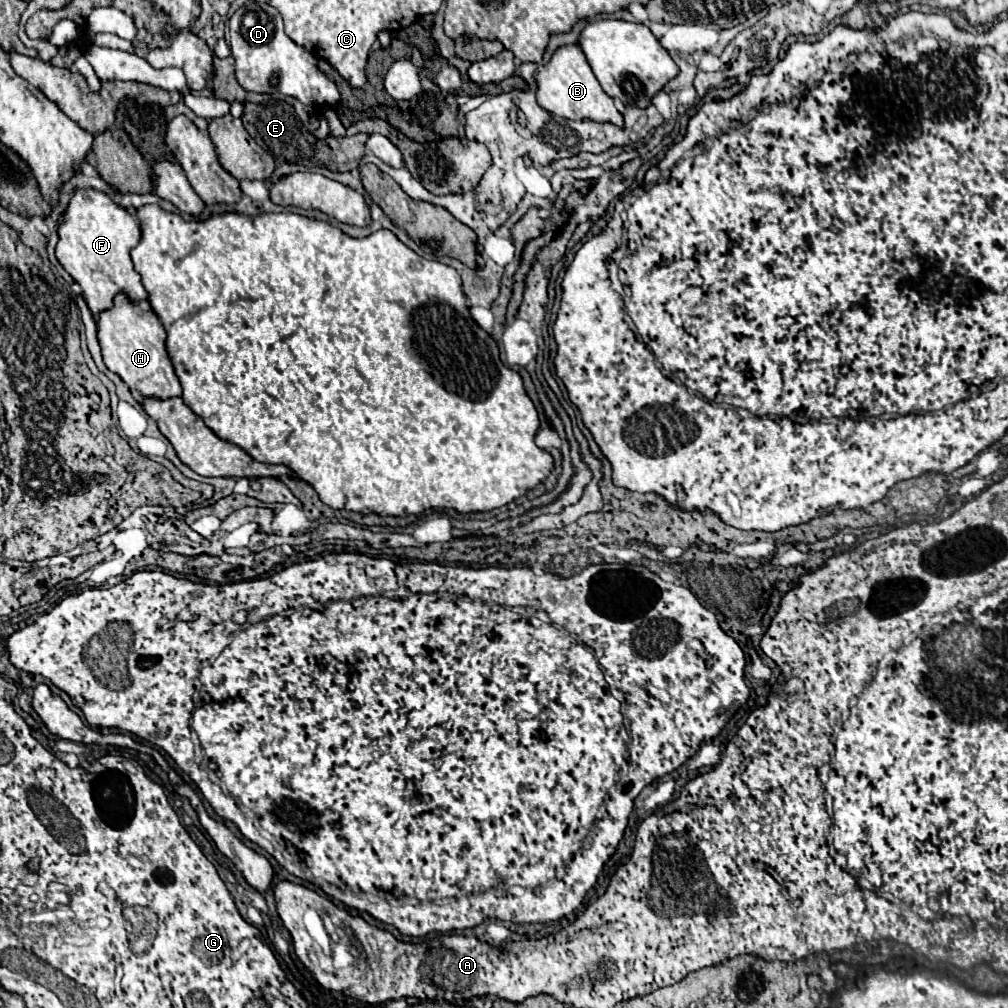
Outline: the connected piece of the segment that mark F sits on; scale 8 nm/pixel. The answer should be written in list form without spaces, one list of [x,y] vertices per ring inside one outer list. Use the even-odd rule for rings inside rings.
[[[76,188],[74,190],[66,212],[58,220],[56,258],[62,264],[62,268],[80,284],[82,296],[84,296],[84,300],[86,300],[86,304],[94,316],[98,316],[102,310],[110,308],[112,298],[118,292],[128,292],[134,300],[148,298],[148,294],[140,282],[140,274],[134,270],[132,260],[130,260],[130,248],[134,248],[138,244],[138,240],[140,240],[138,222],[122,206],[114,204],[114,200],[106,192],[100,192],[96,188]]]

